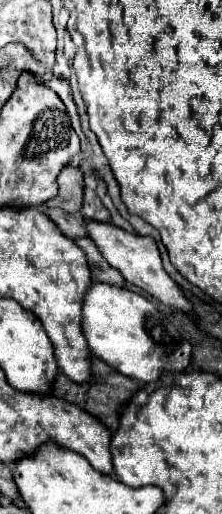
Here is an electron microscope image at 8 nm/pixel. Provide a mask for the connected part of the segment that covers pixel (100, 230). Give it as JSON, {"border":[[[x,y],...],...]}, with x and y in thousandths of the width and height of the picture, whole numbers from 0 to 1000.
{"border":[[[378,426],[387,430],[387,446],[396,446],[396,461],[432,473],[432,481],[450,484],[450,492],[468,496],[468,504],[514,519],[532,523],[559,543],[595,554],[622,554],[631,562],[649,562],[658,570],[676,570],[685,578],[721,582],[739,593],[766,593],[766,597],[793,597],[829,609],[856,609],[865,597],[856,589],[838,586],[829,570],[811,566],[811,558],[766,543],[766,535],[739,527],[730,519],[730,504],[721,504],[721,492],[712,492],[712,481],[703,481],[703,469],[685,461],[649,461],[649,457],[613,457],[613,453],[577,453],[559,449],[550,442],[523,442],[505,434],[441,434],[441,430],[405,430],[405,426]]]}

